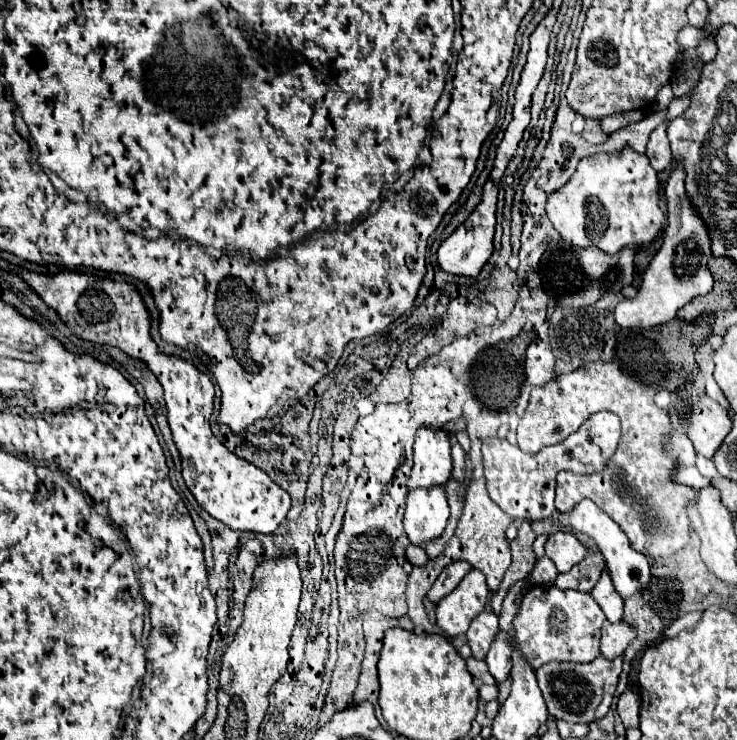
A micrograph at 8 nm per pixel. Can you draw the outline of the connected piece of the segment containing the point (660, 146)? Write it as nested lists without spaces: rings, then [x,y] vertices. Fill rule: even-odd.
[[[660,125],[658,129],[652,131],[648,147],[646,147],[646,155],[650,159],[650,165],[656,171],[664,171],[670,165],[672,151],[670,151],[670,141],[666,137],[666,125]]]

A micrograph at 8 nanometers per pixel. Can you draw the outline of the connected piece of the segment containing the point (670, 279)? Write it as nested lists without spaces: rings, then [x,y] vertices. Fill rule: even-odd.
[[[676,169],[668,181],[666,189],[668,197],[668,227],[664,231],[664,243],[660,251],[650,261],[648,269],[644,271],[642,285],[634,299],[624,299],[614,309],[616,325],[622,329],[650,329],[656,325],[664,325],[676,317],[676,311],[690,303],[692,299],[706,295],[714,279],[708,273],[708,229],[704,229],[704,221],[696,217],[692,205],[688,205],[688,197],[684,197],[684,173]]]

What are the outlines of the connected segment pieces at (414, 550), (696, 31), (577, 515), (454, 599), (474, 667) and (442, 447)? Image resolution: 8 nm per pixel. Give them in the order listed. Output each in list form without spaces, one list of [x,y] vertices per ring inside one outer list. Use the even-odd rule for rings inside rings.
[[[408,545],[404,549],[404,557],[406,557],[406,561],[410,561],[416,567],[424,567],[428,563],[428,555],[424,553],[422,547],[416,547],[416,545]]]
[[[687,25],[677,36],[677,41],[683,48],[696,47],[704,37],[702,29]]]
[[[584,499],[584,501],[580,501],[580,505],[572,513],[558,515],[558,521],[560,521],[560,525],[570,525],[576,531],[580,531],[580,533],[584,533],[584,535],[588,535],[588,537],[594,539],[594,543],[598,545],[600,553],[606,559],[608,575],[610,575],[610,579],[612,579],[612,583],[614,583],[614,587],[616,587],[616,591],[620,593],[622,599],[628,599],[636,591],[648,587],[648,583],[650,583],[650,565],[648,565],[648,559],[642,553],[634,553],[632,551],[632,547],[628,545],[626,533],[598,505],[594,505],[592,501]]]
[[[470,569],[468,575],[464,575],[464,579],[458,583],[458,587],[454,591],[450,591],[436,607],[436,625],[450,637],[458,637],[464,635],[472,623],[472,619],[484,611],[486,605],[486,597],[488,597],[488,587],[484,585],[484,575],[478,569]]]
[[[468,657],[466,659],[466,663],[468,663],[468,671],[472,673],[472,677],[474,677],[474,681],[478,683],[488,683],[488,685],[496,685],[494,681],[492,681],[492,677],[490,677],[490,673],[486,671],[488,667],[486,667],[486,663],[484,661],[476,661],[474,657]]]
[[[418,429],[414,443],[414,467],[408,477],[406,489],[438,487],[450,479],[452,459],[448,433],[442,429]]]

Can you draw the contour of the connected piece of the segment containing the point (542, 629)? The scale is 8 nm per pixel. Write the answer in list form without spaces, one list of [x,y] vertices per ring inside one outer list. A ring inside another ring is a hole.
[[[534,585],[520,605],[520,617],[516,617],[516,641],[520,641],[520,649],[528,653],[528,661],[532,661],[532,669],[548,661],[576,661],[588,663],[600,655],[600,627],[606,621],[604,611],[596,601],[580,591],[560,591],[554,585]]]

